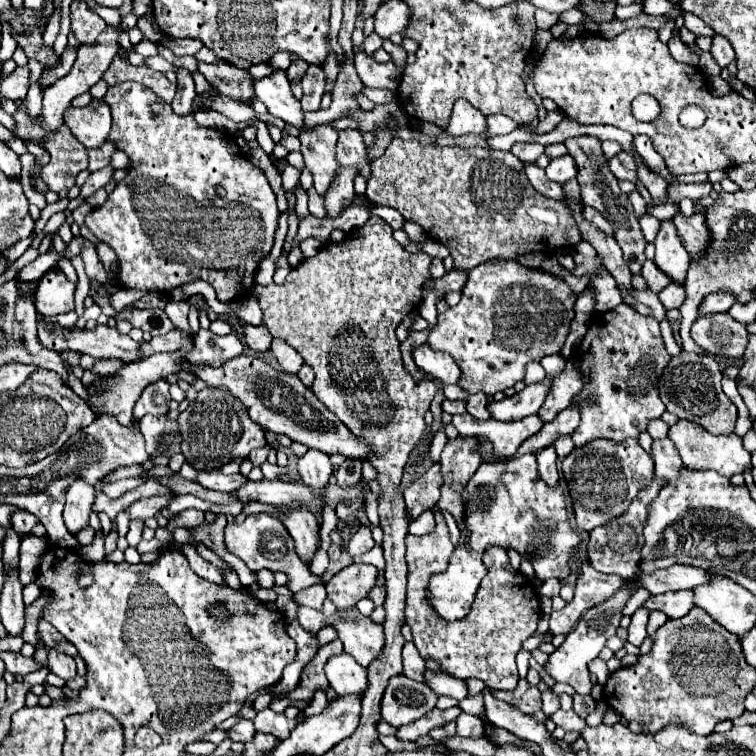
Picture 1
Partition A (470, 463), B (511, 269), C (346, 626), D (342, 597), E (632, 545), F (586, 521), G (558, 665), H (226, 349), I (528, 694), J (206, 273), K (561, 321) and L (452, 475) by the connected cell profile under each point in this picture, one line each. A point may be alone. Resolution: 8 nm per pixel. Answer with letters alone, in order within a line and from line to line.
A L
B K
C
D
E
F
G
H
I
J

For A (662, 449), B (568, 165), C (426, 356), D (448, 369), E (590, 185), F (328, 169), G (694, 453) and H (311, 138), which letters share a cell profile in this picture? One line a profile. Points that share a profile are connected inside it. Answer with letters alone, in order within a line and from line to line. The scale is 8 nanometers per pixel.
A
B
C D
E
F H
G

